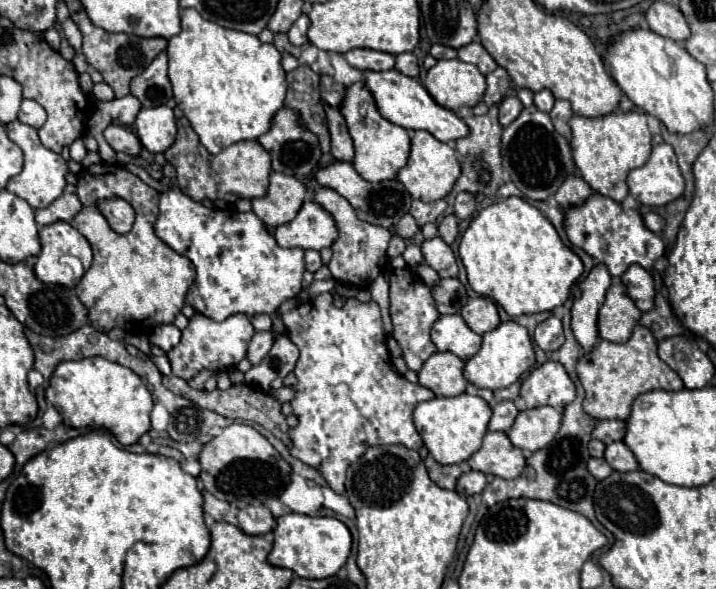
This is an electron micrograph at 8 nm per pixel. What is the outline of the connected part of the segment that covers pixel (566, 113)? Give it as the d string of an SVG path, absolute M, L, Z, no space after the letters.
M555 100L555 106L553 106L553 110L549 112L549 116L551 116L551 120L553 120L553 126L555 126L555 130L561 134L561 136L565 136L567 140L571 140L571 128L569 128L569 118L573 116L573 112L571 112L571 102L569 100Z

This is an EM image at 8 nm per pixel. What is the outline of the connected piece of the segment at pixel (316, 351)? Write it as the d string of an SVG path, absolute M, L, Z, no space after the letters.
M325 292L309 300L289 298L279 306L277 312L285 324L287 336L301 352L299 362L295 366L297 382L291 386L291 390L295 392L291 408L293 414L299 418L297 428L289 430L293 440L291 446L293 458L305 462L307 466L315 466L335 494L345 494L347 468L353 462L357 462L371 446L397 444L411 450L419 450L423 446L421 436L413 426L411 412L419 402L433 400L435 394L419 384L405 380L401 374L395 372L385 344L379 306L375 302L363 304L351 298L349 302L345 302L343 308L337 308L333 306L333 296Z

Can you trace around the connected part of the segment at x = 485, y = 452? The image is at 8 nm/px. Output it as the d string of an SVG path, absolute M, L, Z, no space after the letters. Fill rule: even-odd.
M487 432L481 448L467 462L473 470L511 480L521 474L525 456L523 450L511 444L505 432Z

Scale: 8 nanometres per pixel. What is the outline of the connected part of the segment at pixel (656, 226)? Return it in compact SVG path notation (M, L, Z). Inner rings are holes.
M649 212L649 214L645 214L643 216L643 220L645 220L645 226L651 230L651 232L661 232L663 230L663 226L665 226L665 220L657 214L657 212Z

